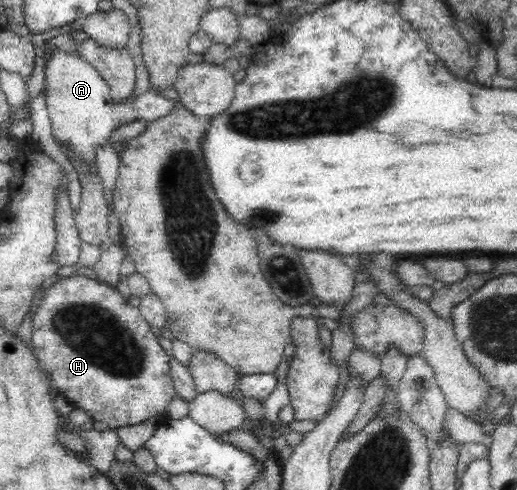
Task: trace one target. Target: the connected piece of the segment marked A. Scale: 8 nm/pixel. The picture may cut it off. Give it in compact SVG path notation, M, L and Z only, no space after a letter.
M51 51L44 72L42 92L54 139L74 151L82 161L95 162L95 147L105 145L117 125L110 85L77 51Z

